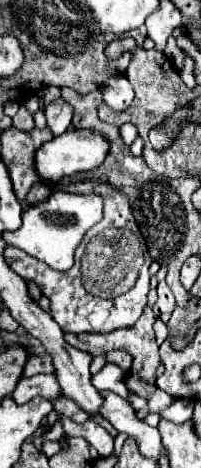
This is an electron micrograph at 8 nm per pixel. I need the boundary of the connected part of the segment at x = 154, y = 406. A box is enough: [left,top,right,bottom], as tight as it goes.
[140,390,174,418]

